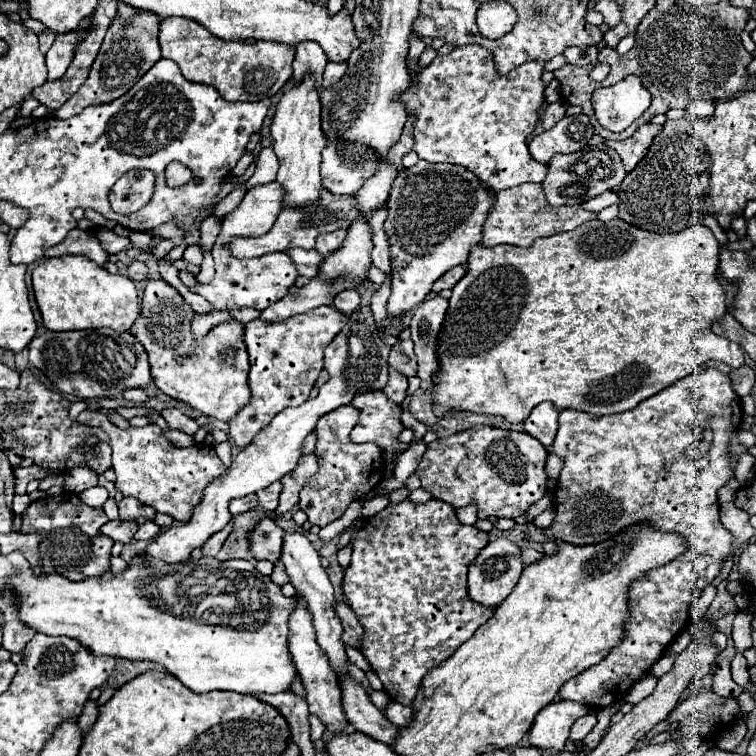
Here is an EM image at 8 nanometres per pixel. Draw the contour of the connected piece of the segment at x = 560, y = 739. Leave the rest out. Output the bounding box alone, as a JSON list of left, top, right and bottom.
[528,701,594,751]

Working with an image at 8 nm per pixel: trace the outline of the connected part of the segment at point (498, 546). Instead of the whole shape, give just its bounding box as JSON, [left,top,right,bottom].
[468,537,524,607]

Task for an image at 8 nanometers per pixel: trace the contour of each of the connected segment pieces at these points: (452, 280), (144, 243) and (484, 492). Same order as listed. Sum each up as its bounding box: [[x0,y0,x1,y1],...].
[[434,267,466,293],[130,231,152,249],[418,425,548,519]]

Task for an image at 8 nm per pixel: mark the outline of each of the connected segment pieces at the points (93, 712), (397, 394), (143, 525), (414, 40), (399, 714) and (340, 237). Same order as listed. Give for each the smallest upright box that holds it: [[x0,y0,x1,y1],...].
[[78,699,98,733],[384,367,408,405],[134,519,160,541],[408,33,424,61],[384,701,412,727],[316,231,346,257]]

